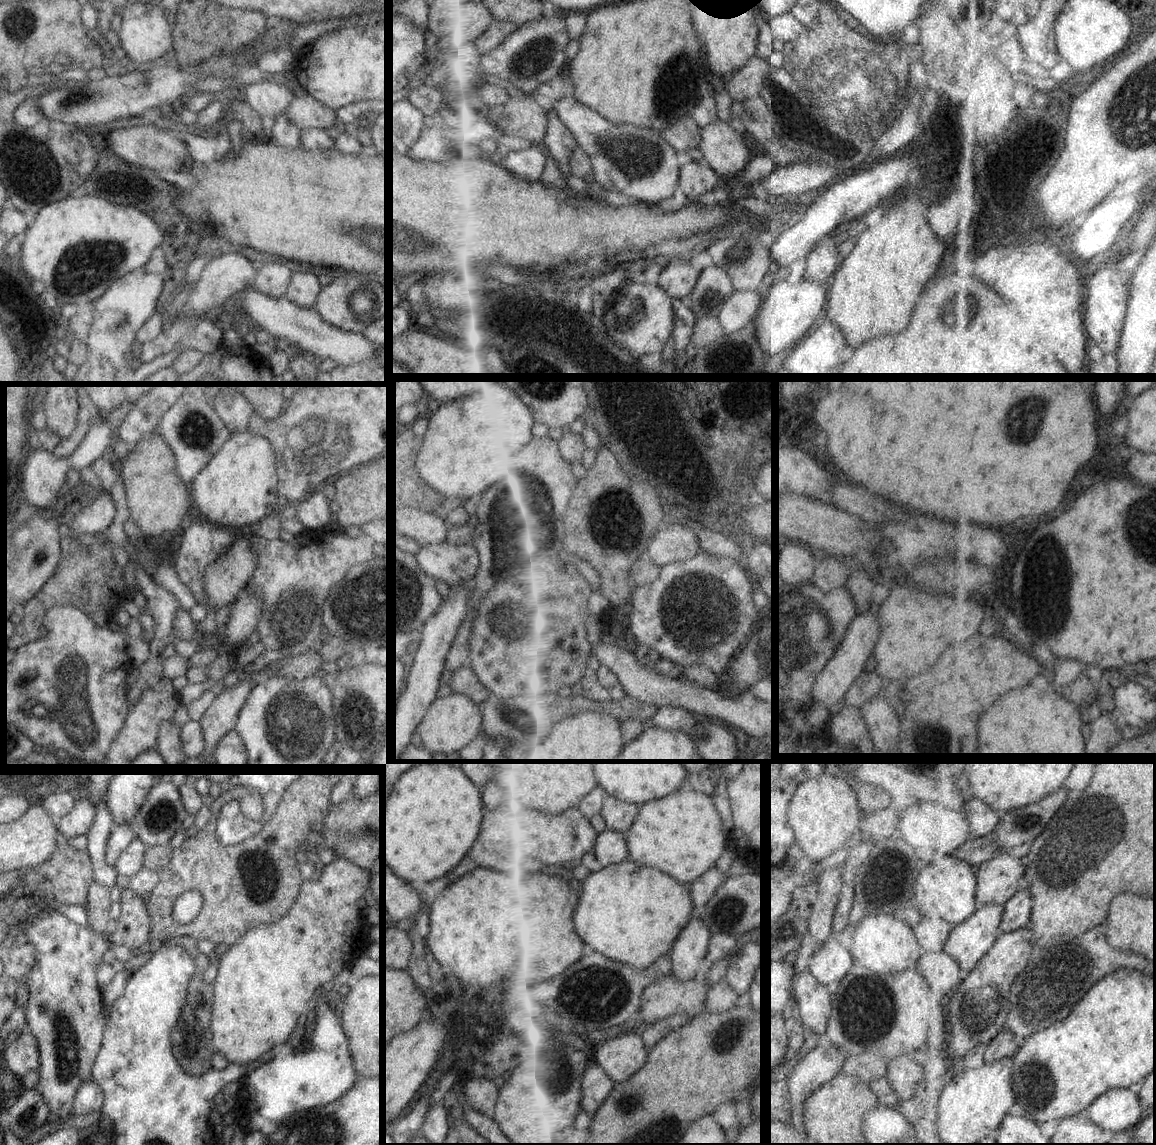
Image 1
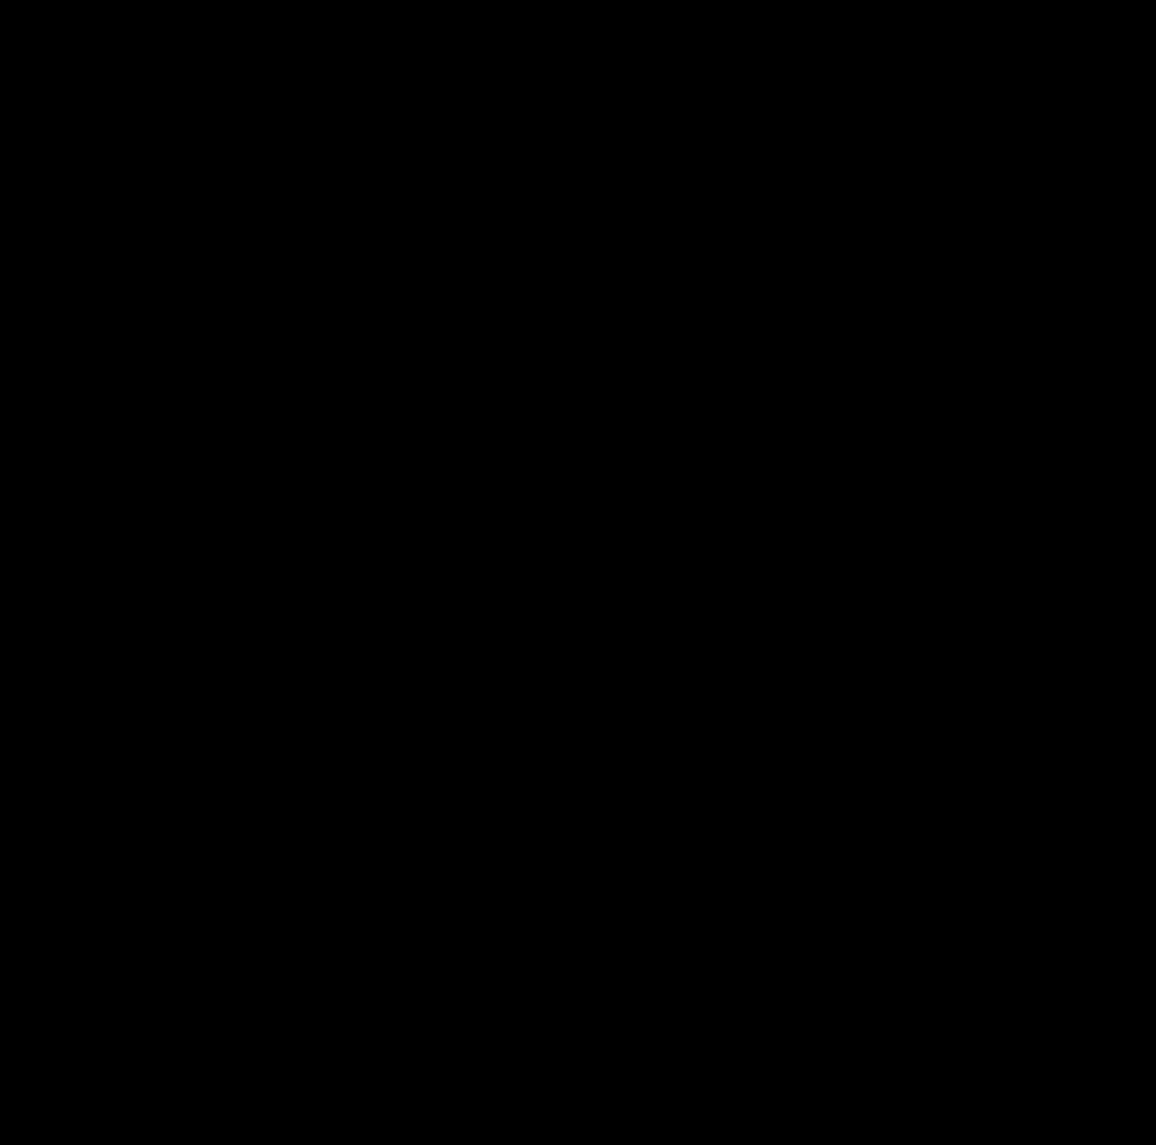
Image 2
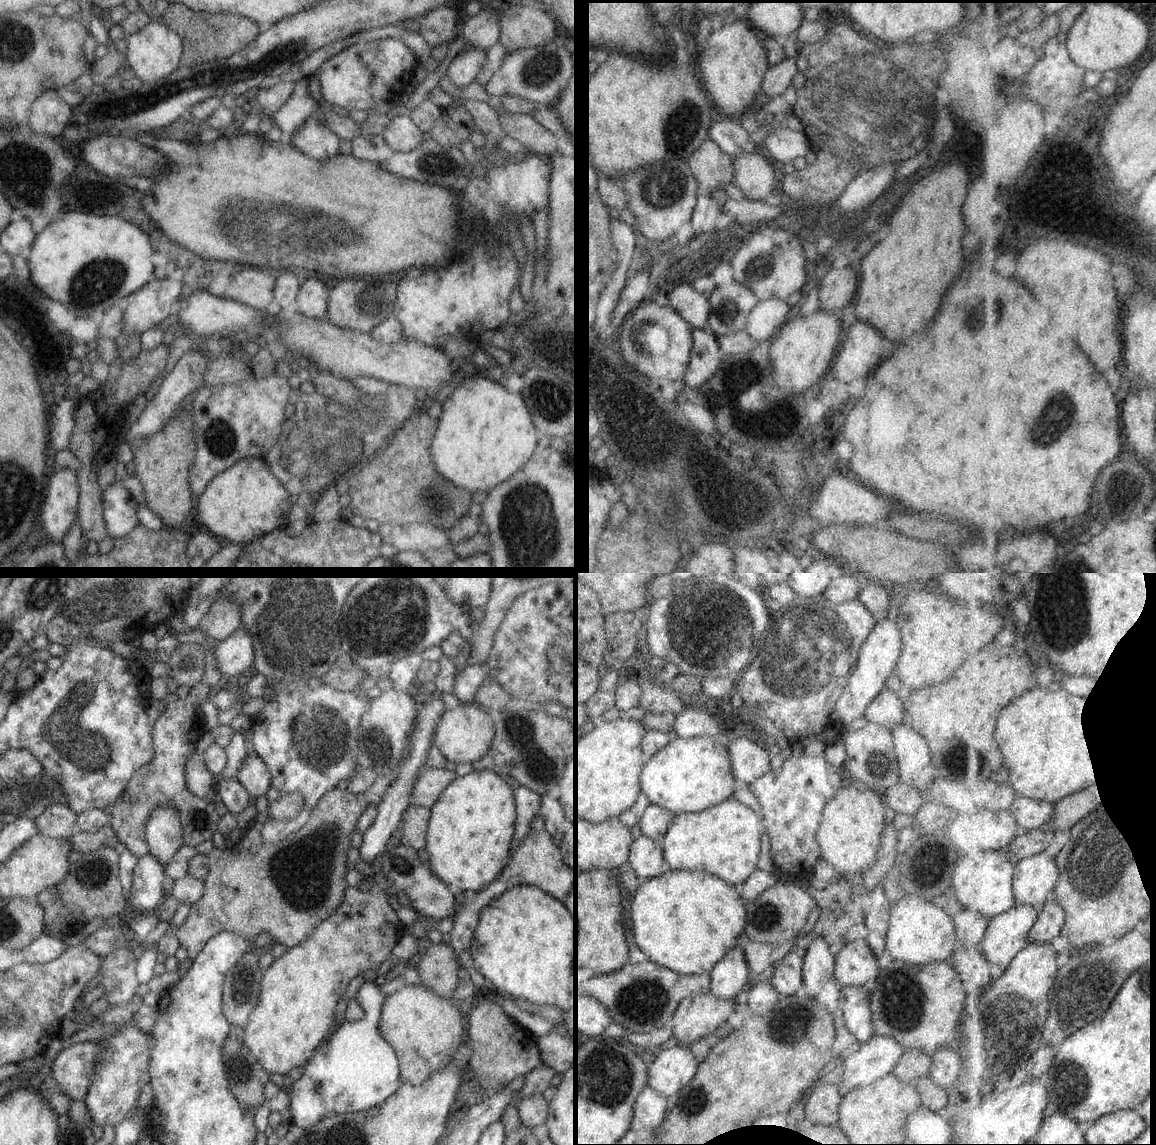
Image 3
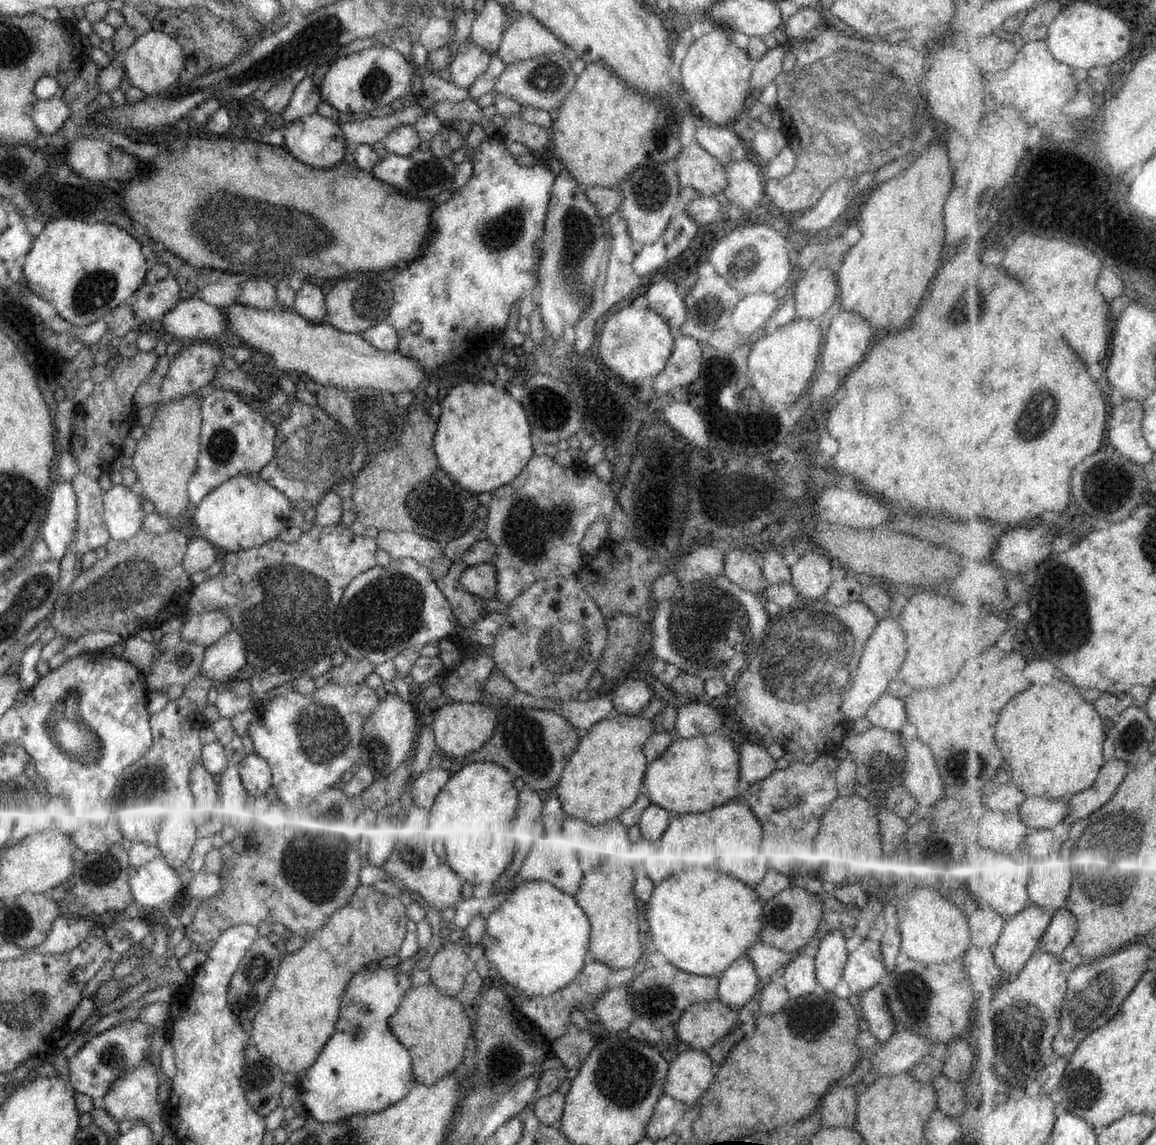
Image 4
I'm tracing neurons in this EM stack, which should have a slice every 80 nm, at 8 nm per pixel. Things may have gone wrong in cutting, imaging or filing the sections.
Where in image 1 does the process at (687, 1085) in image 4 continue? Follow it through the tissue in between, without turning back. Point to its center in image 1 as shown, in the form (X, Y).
(620, 1058)

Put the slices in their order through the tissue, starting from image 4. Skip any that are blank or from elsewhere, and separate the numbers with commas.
4, 3, 1

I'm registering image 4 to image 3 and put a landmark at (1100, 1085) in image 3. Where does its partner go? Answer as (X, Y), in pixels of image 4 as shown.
(1113, 1087)

